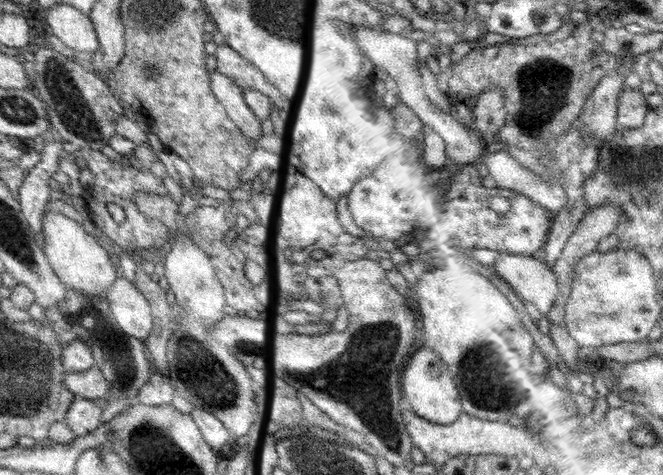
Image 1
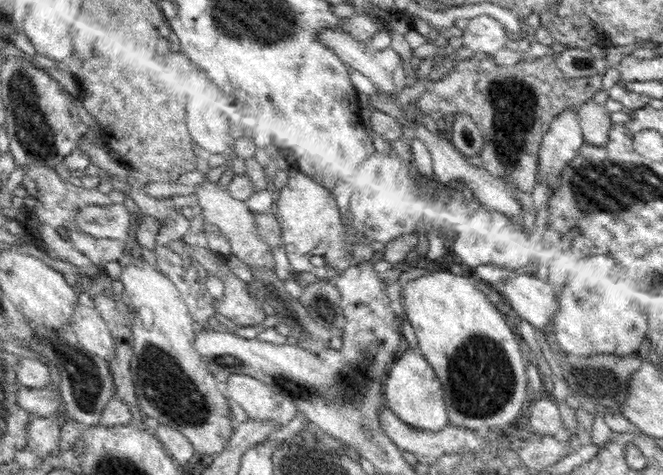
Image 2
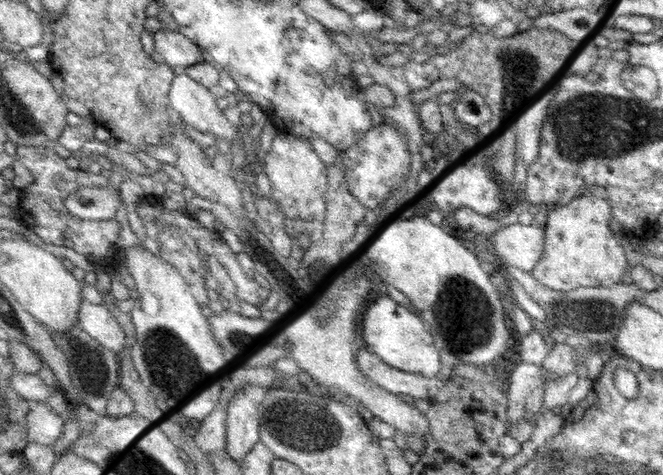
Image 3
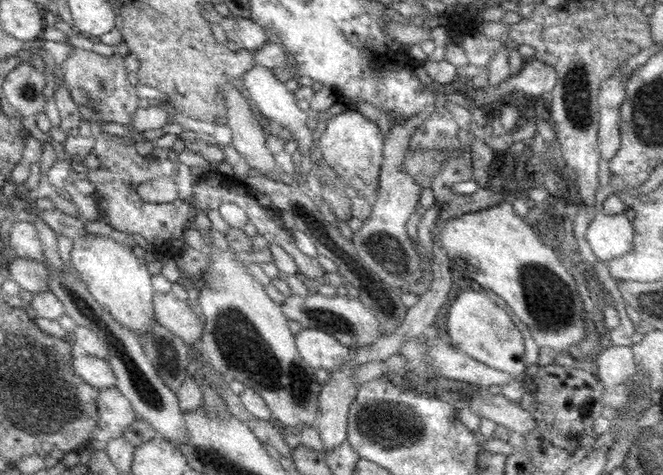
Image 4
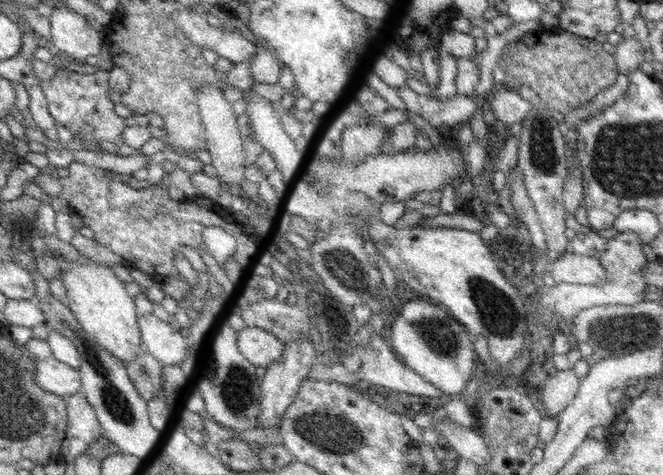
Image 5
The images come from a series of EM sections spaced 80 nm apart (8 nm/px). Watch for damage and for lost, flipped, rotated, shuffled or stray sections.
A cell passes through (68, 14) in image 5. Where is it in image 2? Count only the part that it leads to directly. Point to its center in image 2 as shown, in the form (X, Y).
(47, 29)

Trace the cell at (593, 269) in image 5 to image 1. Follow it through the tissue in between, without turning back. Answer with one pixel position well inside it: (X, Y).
(529, 279)

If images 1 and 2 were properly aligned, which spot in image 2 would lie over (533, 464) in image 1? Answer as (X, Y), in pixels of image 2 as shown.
(521, 473)

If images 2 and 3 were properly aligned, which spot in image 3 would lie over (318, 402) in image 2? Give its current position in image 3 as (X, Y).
(295, 349)

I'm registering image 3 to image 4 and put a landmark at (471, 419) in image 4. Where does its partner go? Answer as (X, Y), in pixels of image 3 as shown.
(383, 425)

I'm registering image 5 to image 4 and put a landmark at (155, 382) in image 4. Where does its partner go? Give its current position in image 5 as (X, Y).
(126, 397)

